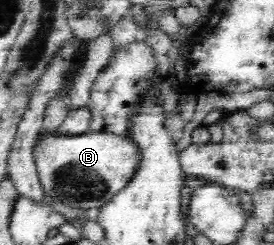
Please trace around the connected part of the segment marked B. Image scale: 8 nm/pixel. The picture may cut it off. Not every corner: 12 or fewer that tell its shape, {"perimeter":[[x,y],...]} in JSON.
{"perimeter":[[109,133],[34,148],[46,200],[102,209],[136,176],[137,142]]}

